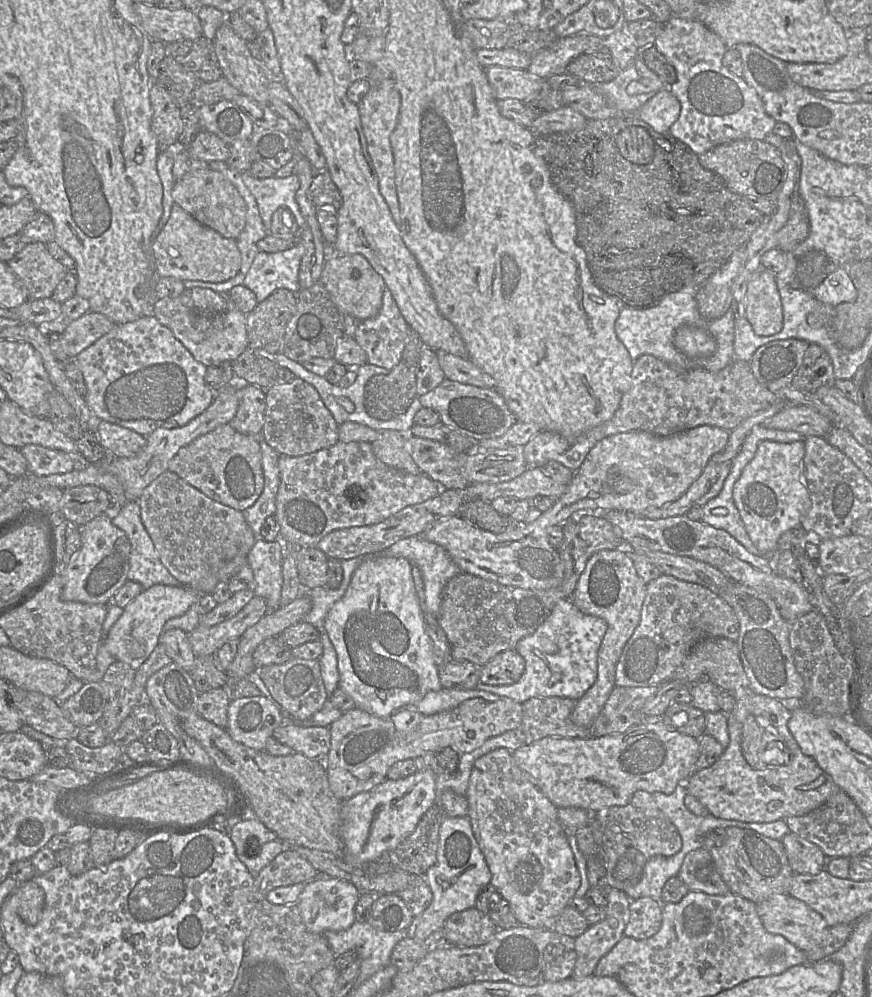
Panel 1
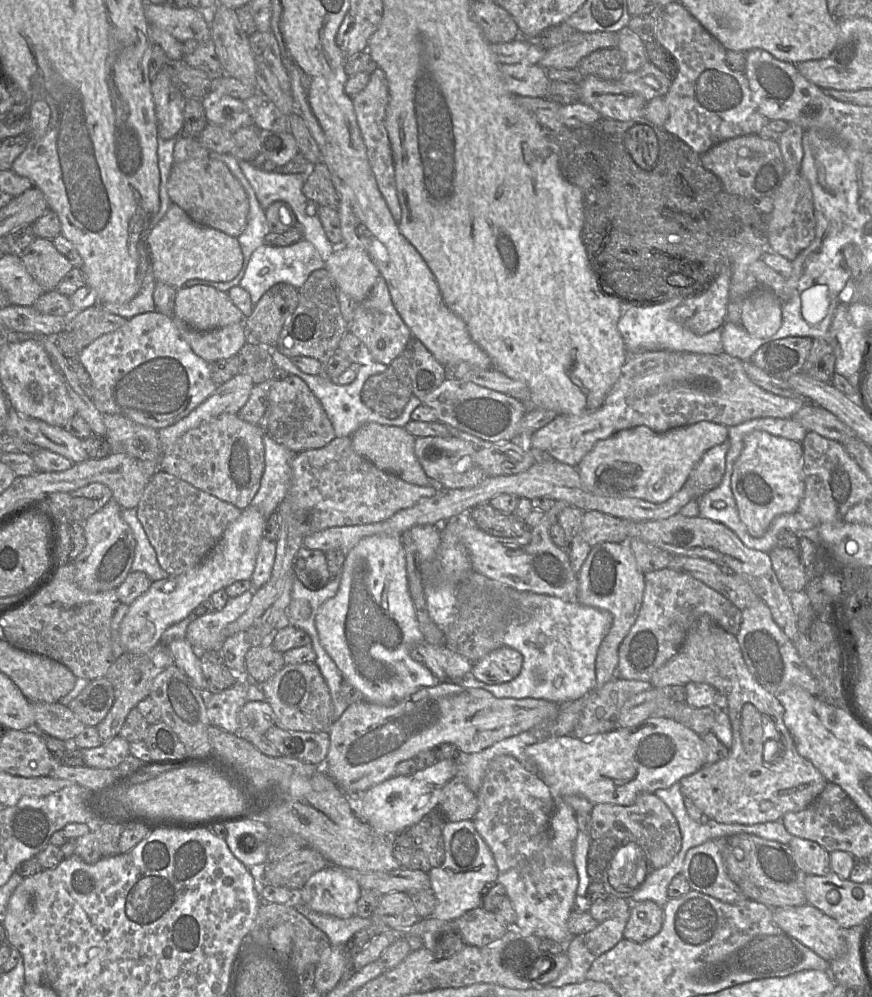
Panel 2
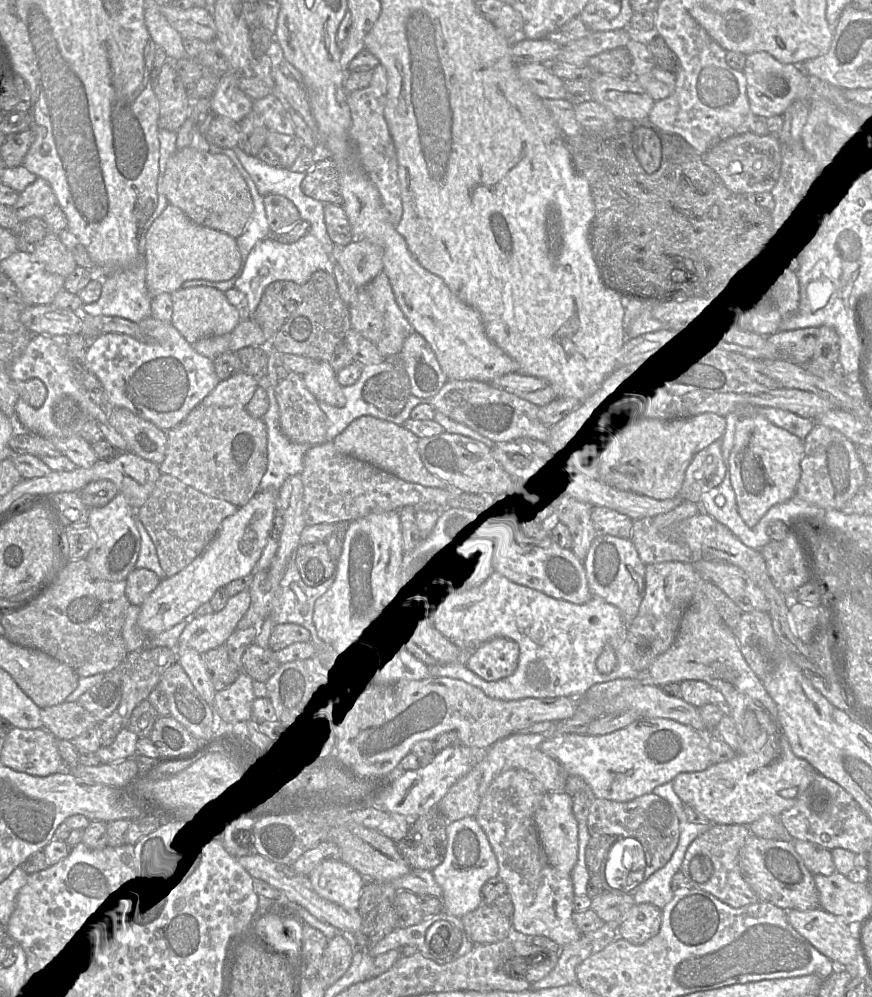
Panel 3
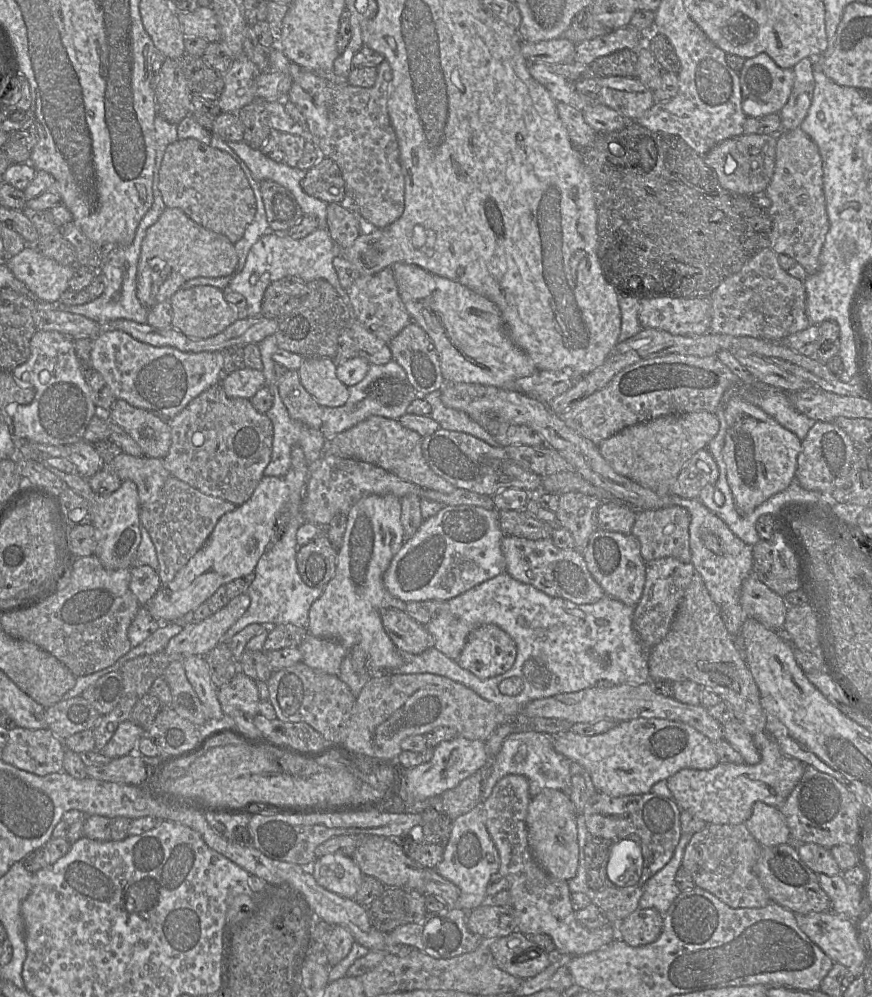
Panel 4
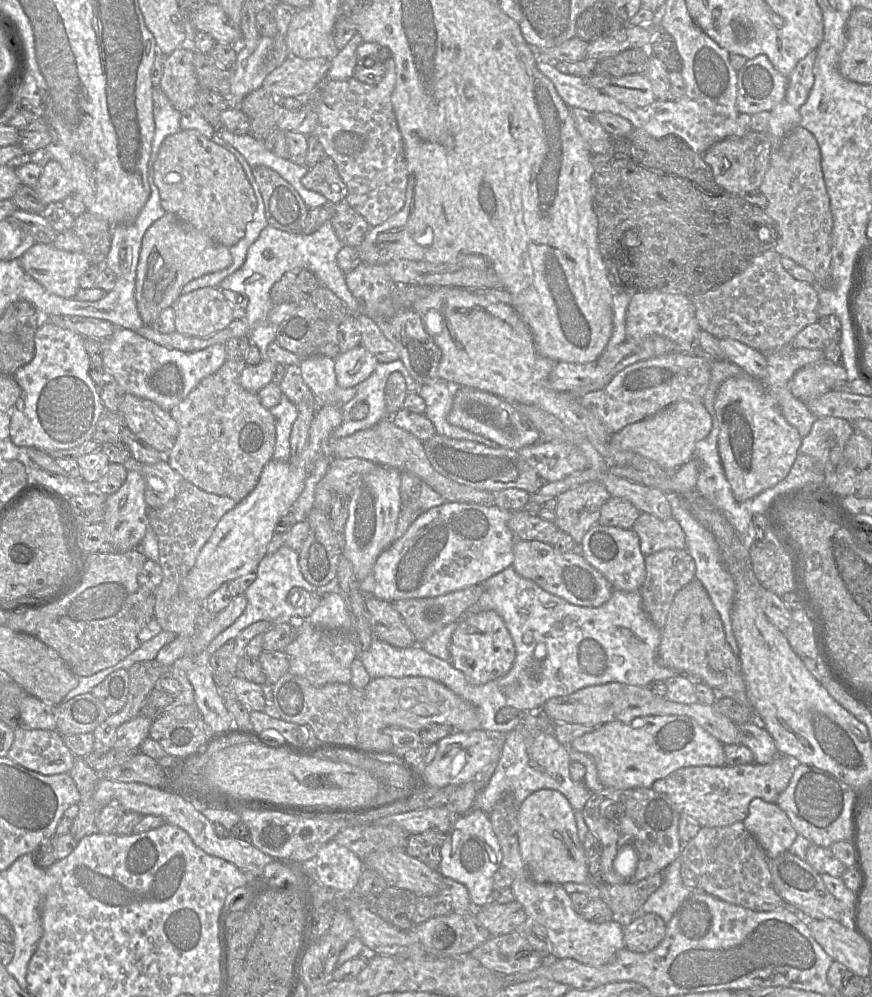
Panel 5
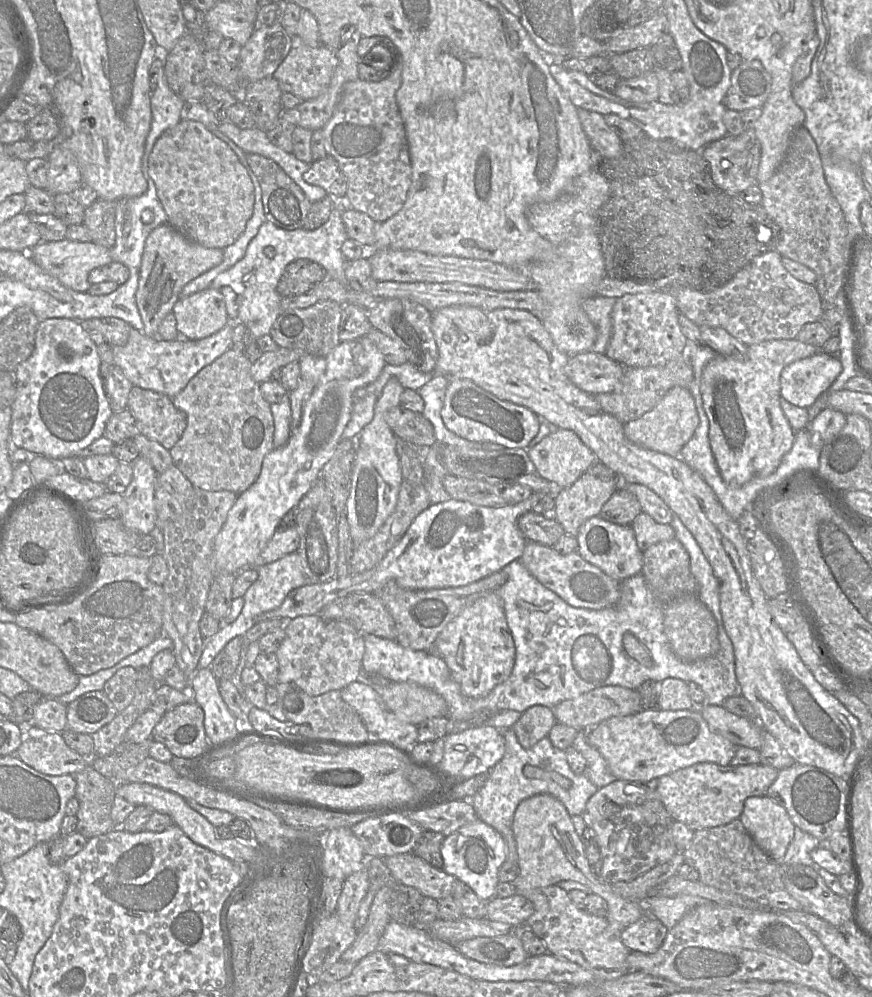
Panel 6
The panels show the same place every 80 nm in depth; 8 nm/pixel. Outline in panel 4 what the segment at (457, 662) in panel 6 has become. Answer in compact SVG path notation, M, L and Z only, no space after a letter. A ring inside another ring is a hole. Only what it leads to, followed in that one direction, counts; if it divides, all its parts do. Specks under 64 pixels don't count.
M488 624L470 633L457 662L480 679L488 679L510 670L515 662L514 640L500 627Z

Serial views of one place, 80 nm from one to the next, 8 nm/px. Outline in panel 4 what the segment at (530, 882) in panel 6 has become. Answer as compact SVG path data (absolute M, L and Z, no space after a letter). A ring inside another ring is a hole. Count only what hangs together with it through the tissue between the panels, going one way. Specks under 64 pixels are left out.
M543 789L534 796L526 816L527 840L535 861L551 877L569 881L579 866L576 814L569 796L559 790Z

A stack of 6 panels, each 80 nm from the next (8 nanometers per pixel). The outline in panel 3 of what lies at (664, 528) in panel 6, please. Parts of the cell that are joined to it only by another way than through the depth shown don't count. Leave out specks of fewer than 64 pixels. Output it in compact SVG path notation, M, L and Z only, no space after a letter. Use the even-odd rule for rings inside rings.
M684 501L673 510L653 517L635 520L630 540L644 565L662 562L689 563L690 549L663 536L663 529L698 513L696 503Z

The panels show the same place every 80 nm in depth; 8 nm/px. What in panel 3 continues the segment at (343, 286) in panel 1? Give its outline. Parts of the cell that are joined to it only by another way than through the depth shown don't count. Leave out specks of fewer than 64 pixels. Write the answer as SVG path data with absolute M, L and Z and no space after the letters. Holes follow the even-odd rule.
M369 240L351 241L345 246L336 246L332 259L334 263L339 264L349 275L357 288L368 284L379 272L383 270L383 250Z

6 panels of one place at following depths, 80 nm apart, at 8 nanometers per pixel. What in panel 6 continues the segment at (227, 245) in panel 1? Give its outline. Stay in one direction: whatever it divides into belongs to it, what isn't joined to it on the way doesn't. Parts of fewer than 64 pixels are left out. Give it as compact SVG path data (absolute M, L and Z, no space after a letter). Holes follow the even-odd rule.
M168 223L156 227L148 235L141 260L138 288L135 299L143 322L143 333L159 340L158 328L166 315L172 312L174 304L181 297L183 287L223 260L223 249L201 246Z

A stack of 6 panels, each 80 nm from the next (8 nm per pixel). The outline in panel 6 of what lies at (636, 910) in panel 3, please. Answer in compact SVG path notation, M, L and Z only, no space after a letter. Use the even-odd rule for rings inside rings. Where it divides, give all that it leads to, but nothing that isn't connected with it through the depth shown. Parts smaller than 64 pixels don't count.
M645 913L621 931L620 939L630 952L653 954L660 948L667 931L658 919Z

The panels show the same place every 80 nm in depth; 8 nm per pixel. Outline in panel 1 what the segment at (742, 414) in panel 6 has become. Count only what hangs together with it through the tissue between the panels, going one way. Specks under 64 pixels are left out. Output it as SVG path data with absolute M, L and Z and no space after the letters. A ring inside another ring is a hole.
M764 440L734 485L735 505L750 539L763 555L774 554L781 535L800 526L811 508L802 476L804 453L804 440L790 443Z

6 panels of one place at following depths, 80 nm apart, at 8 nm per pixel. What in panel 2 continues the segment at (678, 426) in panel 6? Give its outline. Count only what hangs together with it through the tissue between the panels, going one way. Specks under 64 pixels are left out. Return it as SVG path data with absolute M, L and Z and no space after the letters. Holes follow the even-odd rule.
M700 421L663 433L640 425L621 430L596 442L576 468L586 490L595 495L614 498L640 498L652 503L662 503L683 488L690 472L706 451L722 444L727 439L728 427L710 421Z

